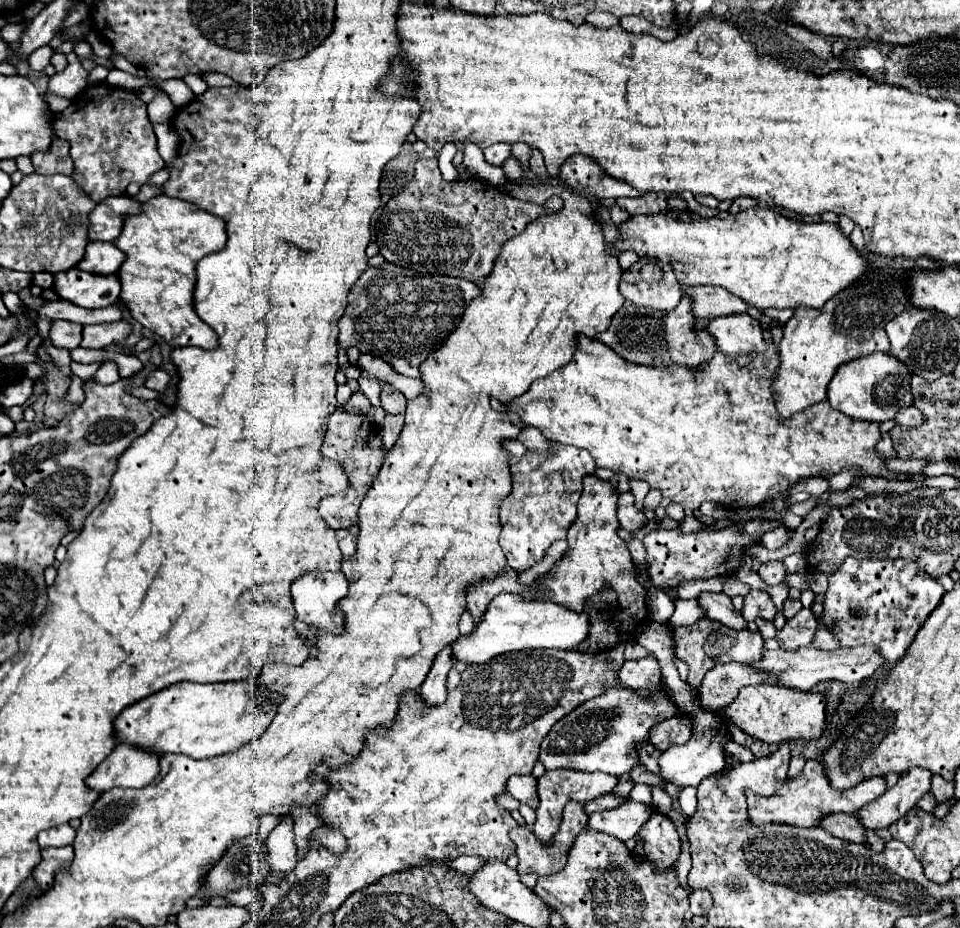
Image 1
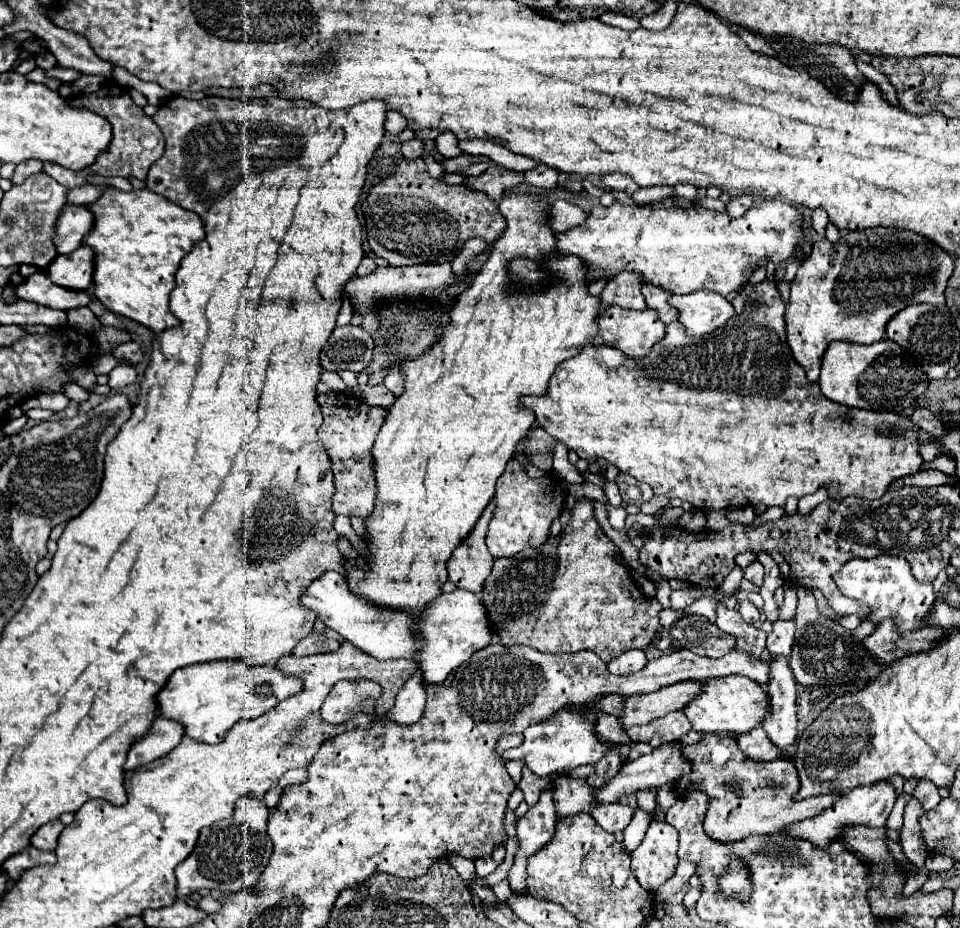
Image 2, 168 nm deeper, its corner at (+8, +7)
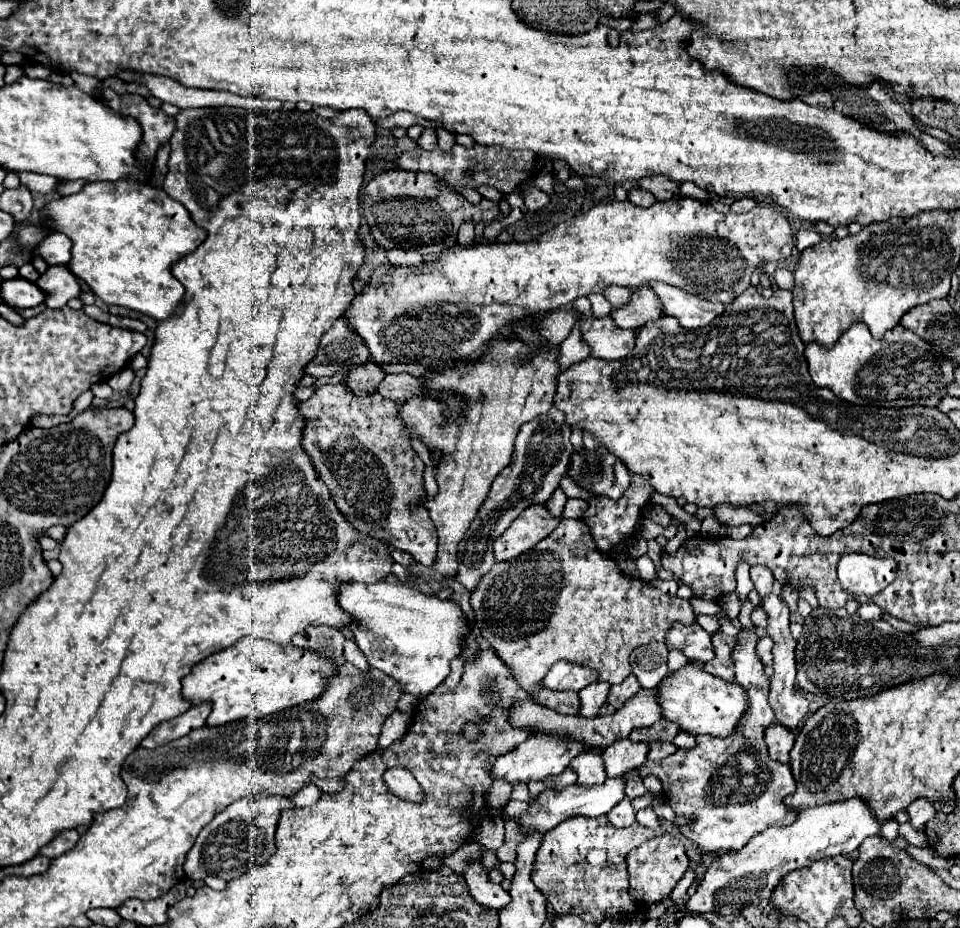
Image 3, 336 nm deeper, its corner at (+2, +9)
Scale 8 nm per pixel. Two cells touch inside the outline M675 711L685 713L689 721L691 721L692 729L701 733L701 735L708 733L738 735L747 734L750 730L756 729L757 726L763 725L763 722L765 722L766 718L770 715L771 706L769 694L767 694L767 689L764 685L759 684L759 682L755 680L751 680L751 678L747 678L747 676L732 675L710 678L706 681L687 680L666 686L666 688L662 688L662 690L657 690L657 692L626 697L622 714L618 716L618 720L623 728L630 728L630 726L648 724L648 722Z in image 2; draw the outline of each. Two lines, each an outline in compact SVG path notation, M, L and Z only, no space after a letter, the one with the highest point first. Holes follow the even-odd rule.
M732 675L706 680L703 692L685 706L685 713L691 721L692 729L705 735L708 733L747 734L763 725L771 712L770 698L764 685L742 675Z
M687 680L657 692L626 697L622 714L618 716L619 723L623 728L630 728L682 711L703 692L703 687L706 687L706 681Z

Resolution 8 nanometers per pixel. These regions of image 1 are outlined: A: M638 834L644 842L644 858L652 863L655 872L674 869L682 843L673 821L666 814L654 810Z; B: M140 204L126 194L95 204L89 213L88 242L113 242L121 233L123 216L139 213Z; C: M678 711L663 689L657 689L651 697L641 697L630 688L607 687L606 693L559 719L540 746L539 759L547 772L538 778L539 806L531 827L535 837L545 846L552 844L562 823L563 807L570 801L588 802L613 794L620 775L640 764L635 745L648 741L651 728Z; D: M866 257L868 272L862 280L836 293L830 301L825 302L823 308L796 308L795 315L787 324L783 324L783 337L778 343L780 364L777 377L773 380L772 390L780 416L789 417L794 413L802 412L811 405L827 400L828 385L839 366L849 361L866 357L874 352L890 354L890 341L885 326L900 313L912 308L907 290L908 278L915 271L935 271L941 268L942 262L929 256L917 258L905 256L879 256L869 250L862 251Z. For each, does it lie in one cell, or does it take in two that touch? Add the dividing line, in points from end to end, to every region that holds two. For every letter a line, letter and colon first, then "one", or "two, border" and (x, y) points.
A: one
B: one
C: two, border (547, 771), (558, 768), (573, 769), (575, 771), (602, 770), (617, 778)
D: one

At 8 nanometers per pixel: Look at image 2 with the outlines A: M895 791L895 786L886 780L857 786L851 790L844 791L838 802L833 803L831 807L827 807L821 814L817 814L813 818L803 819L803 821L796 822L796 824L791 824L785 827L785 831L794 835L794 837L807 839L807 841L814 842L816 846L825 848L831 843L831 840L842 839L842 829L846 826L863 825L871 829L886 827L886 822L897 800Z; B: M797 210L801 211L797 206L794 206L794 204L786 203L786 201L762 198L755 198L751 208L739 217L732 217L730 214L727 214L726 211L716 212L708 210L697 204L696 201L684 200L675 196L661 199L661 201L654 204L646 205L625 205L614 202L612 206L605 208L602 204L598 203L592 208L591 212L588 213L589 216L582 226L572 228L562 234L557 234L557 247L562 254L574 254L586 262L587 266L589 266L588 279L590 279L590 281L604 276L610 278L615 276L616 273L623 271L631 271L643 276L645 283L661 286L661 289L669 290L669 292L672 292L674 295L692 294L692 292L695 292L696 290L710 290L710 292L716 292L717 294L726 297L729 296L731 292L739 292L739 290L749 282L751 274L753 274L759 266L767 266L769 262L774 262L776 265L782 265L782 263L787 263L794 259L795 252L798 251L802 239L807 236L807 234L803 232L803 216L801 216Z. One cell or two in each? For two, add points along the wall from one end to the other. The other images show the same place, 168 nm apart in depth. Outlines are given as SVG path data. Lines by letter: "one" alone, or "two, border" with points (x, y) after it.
A: one
B: one

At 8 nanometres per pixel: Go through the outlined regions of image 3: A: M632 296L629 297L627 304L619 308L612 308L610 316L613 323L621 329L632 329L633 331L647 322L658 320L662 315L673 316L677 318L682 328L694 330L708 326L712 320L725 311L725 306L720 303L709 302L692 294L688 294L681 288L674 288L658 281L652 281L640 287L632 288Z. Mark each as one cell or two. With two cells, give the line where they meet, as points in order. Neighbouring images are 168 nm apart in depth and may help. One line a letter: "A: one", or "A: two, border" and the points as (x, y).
A: two, border (644, 286), (648, 286), (652, 290), (664, 314)

